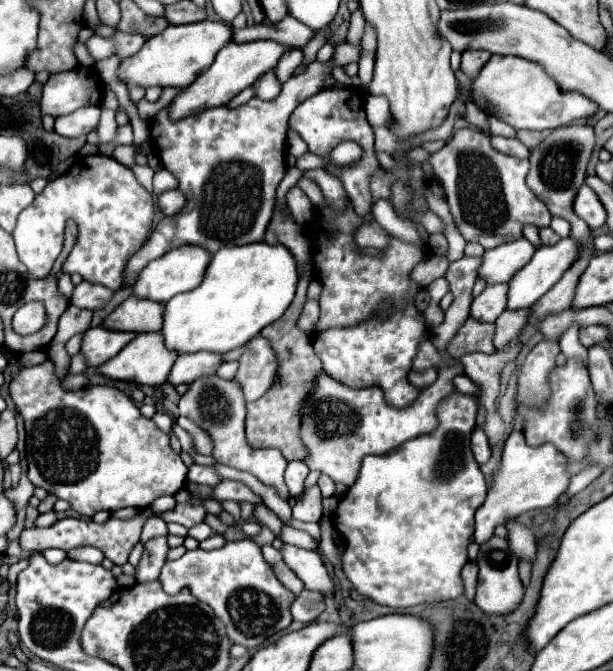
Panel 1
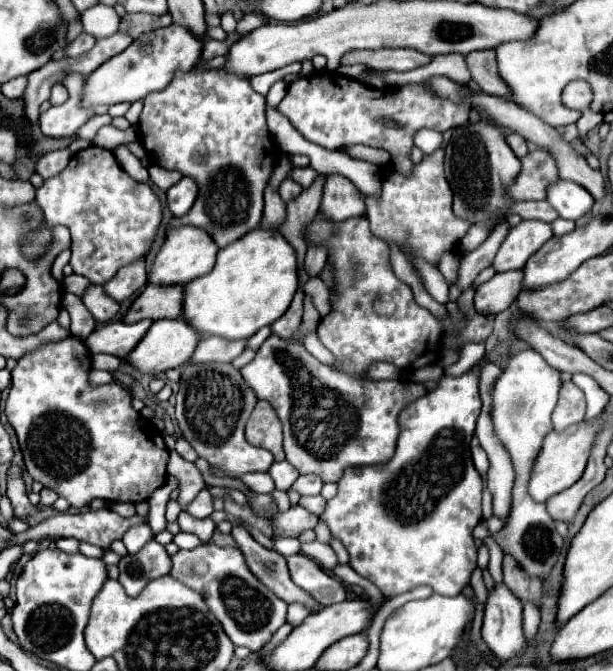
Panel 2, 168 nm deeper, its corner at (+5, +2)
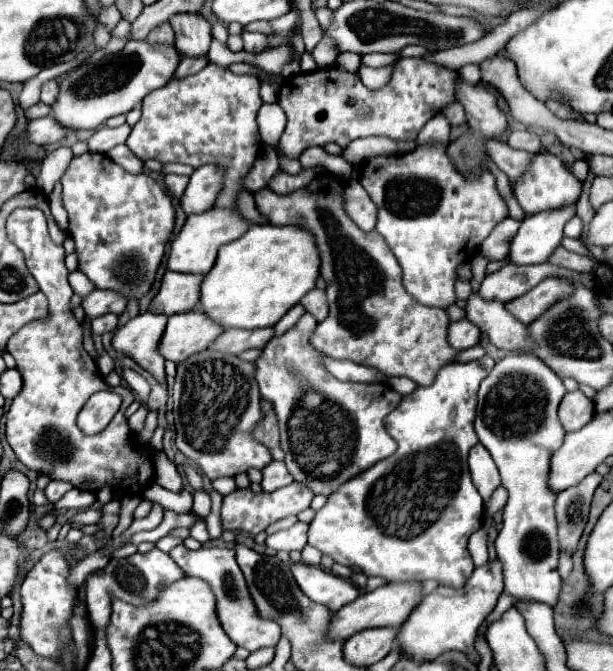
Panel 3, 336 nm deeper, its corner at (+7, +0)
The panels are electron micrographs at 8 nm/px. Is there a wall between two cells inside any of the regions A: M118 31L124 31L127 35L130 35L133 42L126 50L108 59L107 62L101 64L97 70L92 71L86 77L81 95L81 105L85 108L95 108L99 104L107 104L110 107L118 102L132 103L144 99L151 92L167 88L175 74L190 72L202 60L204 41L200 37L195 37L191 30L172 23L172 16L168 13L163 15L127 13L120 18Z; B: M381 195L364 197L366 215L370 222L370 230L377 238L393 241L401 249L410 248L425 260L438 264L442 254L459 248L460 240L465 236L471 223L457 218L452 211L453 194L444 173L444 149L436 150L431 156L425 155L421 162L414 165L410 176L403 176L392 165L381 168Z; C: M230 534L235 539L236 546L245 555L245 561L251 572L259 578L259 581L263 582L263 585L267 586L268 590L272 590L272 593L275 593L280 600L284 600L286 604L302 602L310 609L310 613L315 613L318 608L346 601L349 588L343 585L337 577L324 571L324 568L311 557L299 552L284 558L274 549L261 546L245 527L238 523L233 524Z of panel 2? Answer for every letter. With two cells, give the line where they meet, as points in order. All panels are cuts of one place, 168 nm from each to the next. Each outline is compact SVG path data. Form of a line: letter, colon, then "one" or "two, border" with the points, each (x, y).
A: two, border (172, 23), (144, 32), (133, 40)
B: one
C: two, border (286, 558), (289, 577), (321, 606)

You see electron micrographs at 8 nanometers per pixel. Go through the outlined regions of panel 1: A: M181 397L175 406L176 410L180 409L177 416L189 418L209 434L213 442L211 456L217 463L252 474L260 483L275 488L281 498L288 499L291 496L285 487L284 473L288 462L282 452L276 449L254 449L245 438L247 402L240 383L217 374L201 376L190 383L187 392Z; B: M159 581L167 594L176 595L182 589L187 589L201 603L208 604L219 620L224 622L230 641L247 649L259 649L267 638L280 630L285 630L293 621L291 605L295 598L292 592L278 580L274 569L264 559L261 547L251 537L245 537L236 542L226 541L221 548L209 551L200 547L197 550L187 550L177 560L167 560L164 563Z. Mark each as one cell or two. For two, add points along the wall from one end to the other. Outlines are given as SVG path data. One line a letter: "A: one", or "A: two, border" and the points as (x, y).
A: one
B: one

